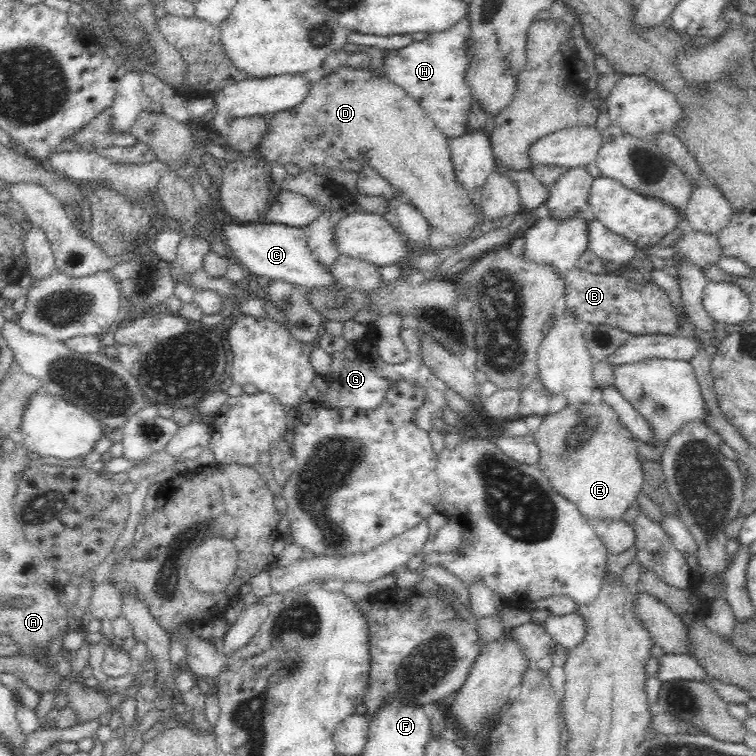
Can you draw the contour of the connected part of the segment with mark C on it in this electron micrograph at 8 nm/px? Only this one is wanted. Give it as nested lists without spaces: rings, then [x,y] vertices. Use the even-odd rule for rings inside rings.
[[[263,221],[252,223],[230,223],[225,224],[222,232],[224,241],[229,246],[230,258],[233,262],[238,260],[239,264],[247,267],[252,271],[254,277],[267,276],[271,280],[285,280],[300,288],[328,288],[328,286],[339,286],[334,281],[332,273],[329,269],[324,269],[322,265],[318,265],[318,261],[314,259],[310,247],[308,247],[308,239],[304,235],[304,228],[286,226],[282,224],[266,223]]]

